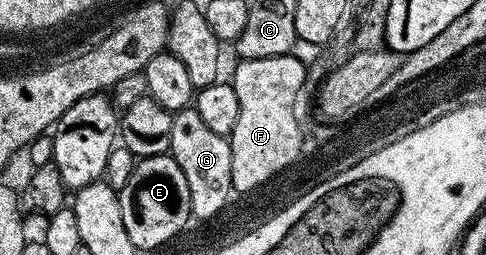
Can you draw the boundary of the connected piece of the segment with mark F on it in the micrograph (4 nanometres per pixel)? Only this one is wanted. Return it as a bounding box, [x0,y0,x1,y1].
[229,53,307,193]

